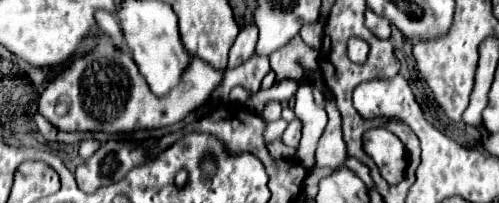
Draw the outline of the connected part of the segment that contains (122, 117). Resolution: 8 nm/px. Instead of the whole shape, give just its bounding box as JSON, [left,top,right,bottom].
[38,33,222,133]

